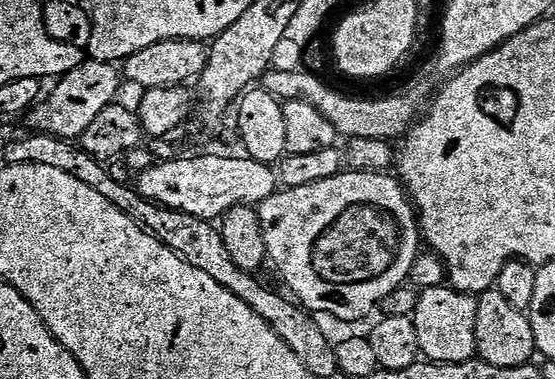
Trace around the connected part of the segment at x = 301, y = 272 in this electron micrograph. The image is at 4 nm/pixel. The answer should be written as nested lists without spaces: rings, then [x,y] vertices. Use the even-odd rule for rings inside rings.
[[[345,170],[339,172],[334,178],[326,178],[322,182],[310,182],[310,186],[281,187],[273,196],[266,198],[266,202],[262,202],[258,206],[258,211],[260,229],[264,232],[264,241],[268,247],[271,263],[274,262],[280,267],[280,272],[284,275],[285,282],[288,283],[289,289],[287,288],[287,291],[311,313],[326,311],[335,314],[338,318],[348,320],[361,319],[363,316],[367,316],[370,314],[370,310],[374,310],[375,307],[383,304],[390,294],[394,294],[394,290],[405,287],[411,274],[411,268],[422,252],[422,225],[418,219],[418,213],[403,183],[392,174]]]

